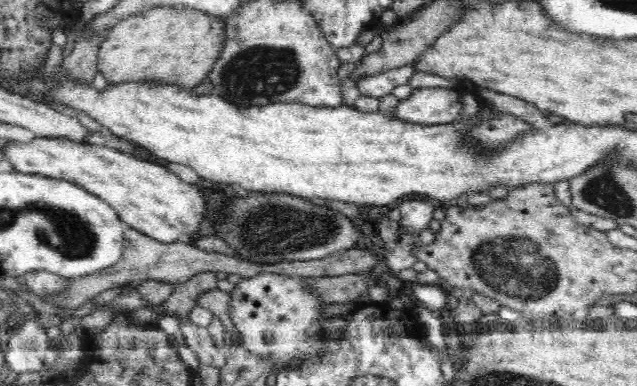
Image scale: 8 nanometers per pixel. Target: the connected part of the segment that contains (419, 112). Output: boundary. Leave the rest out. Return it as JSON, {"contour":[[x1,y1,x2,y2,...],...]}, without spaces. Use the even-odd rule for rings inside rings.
{"contour":[[419,88,418,90,413,90,413,94,409,98,401,100,398,108,389,115,415,124,432,125,453,123,460,119,463,112,464,102,460,100,458,89]]}

